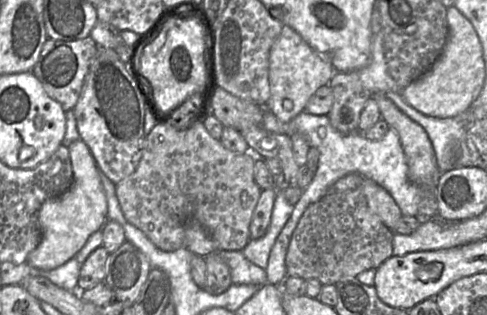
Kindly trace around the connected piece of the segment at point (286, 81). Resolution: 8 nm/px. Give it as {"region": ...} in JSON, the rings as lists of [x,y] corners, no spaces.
{"region":[[[284,25],[270,50],[269,83],[271,96],[267,103],[275,116],[284,124],[305,111],[311,96],[322,86],[328,85],[335,74],[332,64],[317,53],[292,27]]]}

